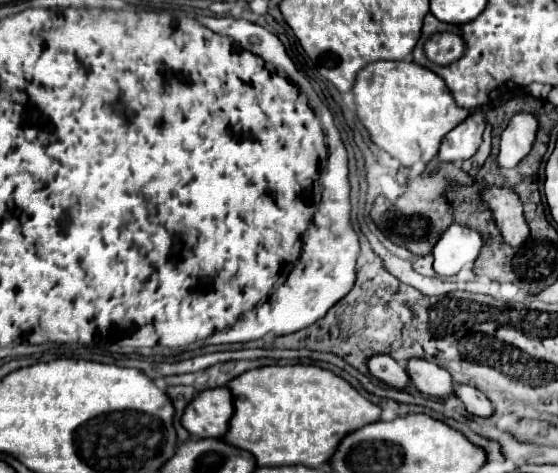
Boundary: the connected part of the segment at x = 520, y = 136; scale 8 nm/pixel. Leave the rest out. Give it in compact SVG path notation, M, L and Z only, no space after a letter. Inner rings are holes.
M516 113L516 121L504 129L500 137L498 165L502 169L516 167L534 145L538 133L538 119L532 113Z

